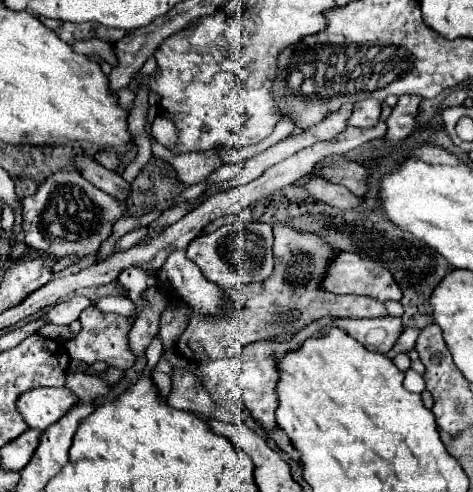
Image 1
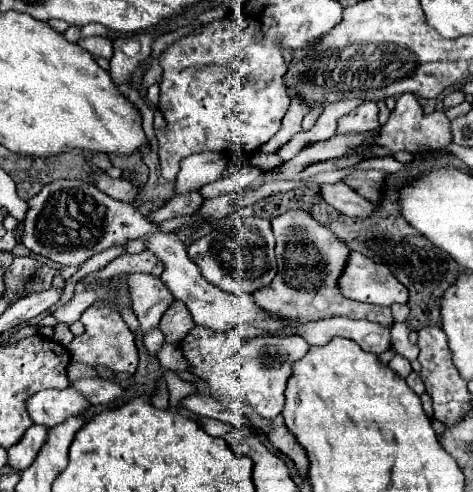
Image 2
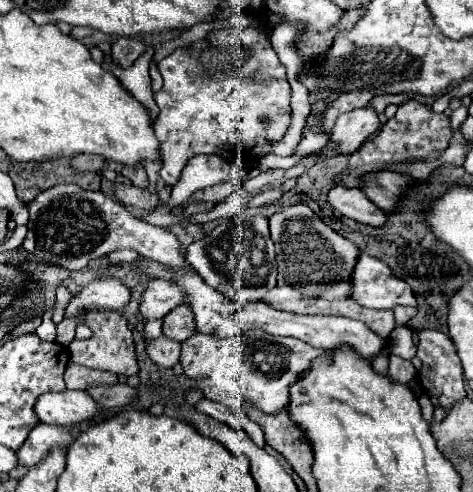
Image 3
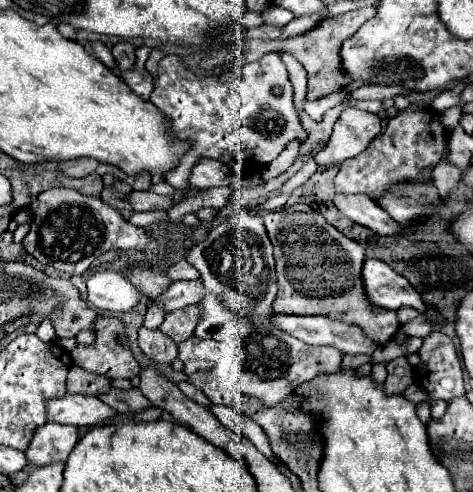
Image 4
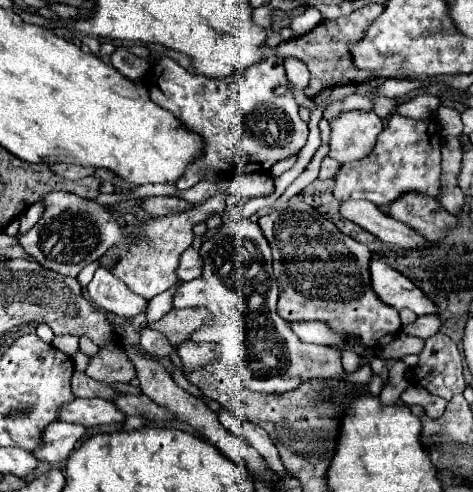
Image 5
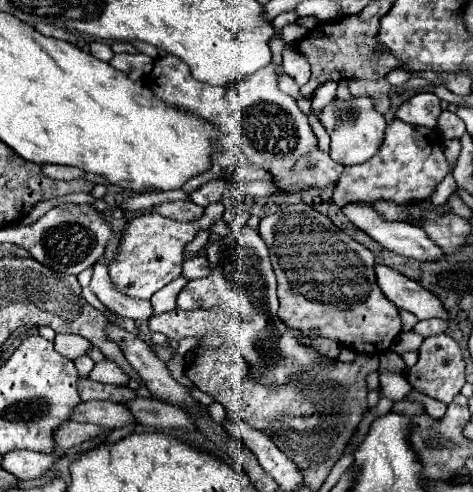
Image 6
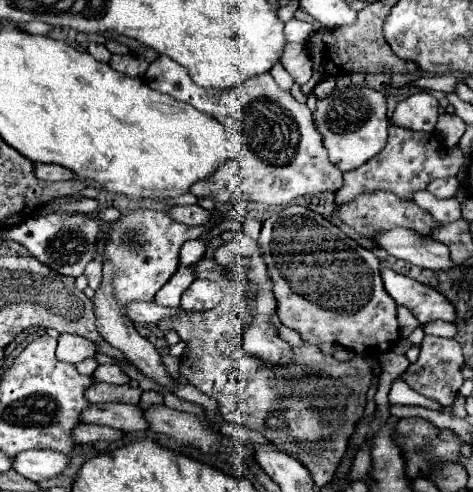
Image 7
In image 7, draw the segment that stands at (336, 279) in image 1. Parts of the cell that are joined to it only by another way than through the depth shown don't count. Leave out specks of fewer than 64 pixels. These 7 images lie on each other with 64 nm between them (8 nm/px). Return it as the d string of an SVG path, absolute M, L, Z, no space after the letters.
M382 268L380 276L386 292L394 298L394 302L398 306L408 308L420 320L420 324L426 324L432 320L454 322L456 312L452 304L448 304L448 300L440 292L434 292L434 288L424 286L390 268Z

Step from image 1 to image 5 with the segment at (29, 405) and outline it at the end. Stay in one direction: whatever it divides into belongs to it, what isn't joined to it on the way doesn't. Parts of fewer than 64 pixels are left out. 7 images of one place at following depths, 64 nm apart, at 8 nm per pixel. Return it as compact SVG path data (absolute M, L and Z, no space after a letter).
M74 398L68 404L58 408L58 420L72 422L80 426L98 426L98 424L112 424L122 422L126 416L114 408L112 402L102 398Z

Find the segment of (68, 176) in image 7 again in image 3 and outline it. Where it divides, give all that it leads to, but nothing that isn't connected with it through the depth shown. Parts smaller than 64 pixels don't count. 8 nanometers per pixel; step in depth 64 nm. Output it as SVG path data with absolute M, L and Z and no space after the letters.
M78 154L74 160L72 160L72 166L80 172L84 170L92 170L92 172L98 172L102 170L104 166L104 158L102 156L94 156L94 154Z

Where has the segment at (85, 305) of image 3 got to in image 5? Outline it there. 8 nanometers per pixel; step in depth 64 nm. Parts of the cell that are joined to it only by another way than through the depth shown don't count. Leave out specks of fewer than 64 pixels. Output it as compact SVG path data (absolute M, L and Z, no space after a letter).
M108 268L96 270L92 282L88 284L88 294L96 308L114 312L118 316L136 316L146 310L146 300L134 294Z

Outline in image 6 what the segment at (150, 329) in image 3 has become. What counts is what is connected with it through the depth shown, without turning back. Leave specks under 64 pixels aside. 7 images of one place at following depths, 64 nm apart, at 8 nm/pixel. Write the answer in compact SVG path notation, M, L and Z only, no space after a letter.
M178 276L172 284L164 286L162 290L158 290L158 292L152 296L150 302L152 302L152 308L154 308L154 314L156 314L156 316L176 308L176 296L178 296L178 292L186 286L186 282L188 282L188 280L186 280L184 276Z

